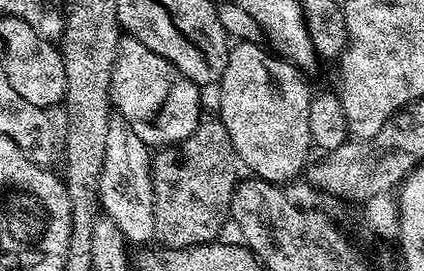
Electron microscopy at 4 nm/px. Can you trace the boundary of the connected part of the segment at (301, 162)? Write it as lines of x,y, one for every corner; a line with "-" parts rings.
240,40
230,45
225,70
217,85
219,91
217,118
225,126
225,130
229,130
229,138
235,148
238,163
242,167
244,164
251,171
248,173
254,174
260,180
269,180
273,184
283,186
286,185
286,180
293,179
299,171
300,175
308,167
307,155
313,152
309,130
313,90
303,76
306,75
291,61
276,58
262,43

